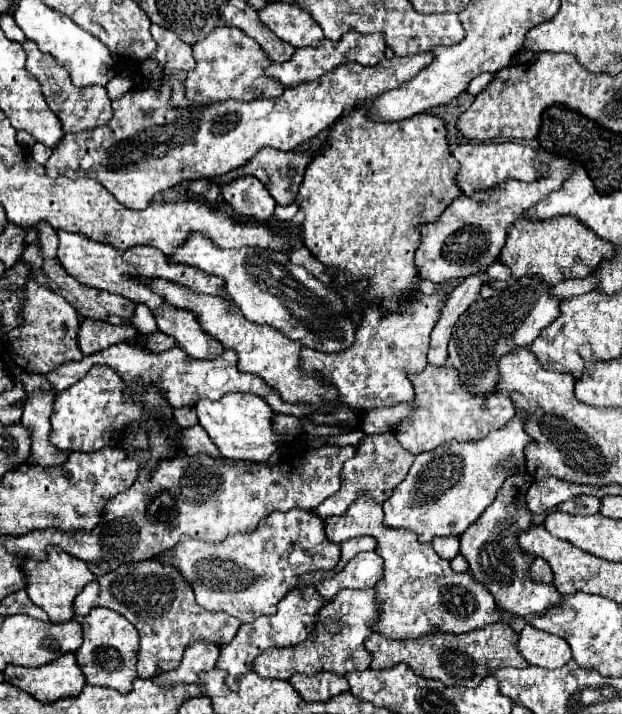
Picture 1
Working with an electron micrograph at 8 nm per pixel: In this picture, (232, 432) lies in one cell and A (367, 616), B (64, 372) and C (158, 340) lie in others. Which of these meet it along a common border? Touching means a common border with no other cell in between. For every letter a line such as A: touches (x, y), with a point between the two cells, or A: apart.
A: apart
B: touches (241, 392)
C: apart

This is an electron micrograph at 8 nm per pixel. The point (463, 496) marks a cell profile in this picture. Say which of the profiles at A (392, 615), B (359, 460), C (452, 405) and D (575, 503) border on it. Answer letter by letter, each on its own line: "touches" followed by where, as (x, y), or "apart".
A: touches (401, 527)
B: touches (401, 481)
C: touches (467, 440)
D: apart

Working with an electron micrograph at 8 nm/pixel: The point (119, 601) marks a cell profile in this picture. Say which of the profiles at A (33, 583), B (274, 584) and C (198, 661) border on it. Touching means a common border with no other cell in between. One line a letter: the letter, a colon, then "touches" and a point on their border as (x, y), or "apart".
A: touches (78, 593)
B: touches (193, 592)
C: touches (183, 655)

